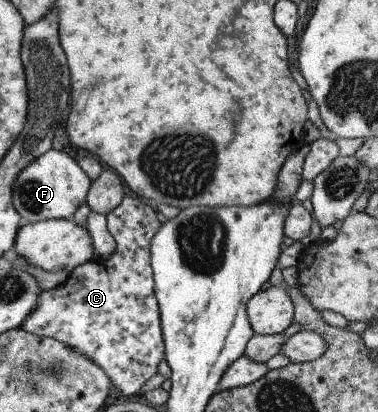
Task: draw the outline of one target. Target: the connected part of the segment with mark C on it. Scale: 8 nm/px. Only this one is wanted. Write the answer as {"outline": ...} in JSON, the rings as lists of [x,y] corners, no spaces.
{"outline":[[[124,195],[120,204],[117,204],[116,208],[113,208],[110,212],[108,212],[108,214],[105,214],[108,232],[112,235],[115,242],[114,252],[108,256],[107,259],[94,260],[94,258],[91,258],[89,261],[79,264],[78,267],[74,267],[67,274],[67,277],[62,283],[51,289],[40,291],[36,299],[35,309],[29,312],[29,315],[24,318],[23,323],[19,326],[20,329],[26,331],[27,333],[32,333],[33,335],[38,335],[39,337],[50,337],[56,339],[63,345],[79,351],[79,353],[84,357],[88,357],[88,359],[92,360],[93,363],[96,363],[102,369],[102,372],[104,372],[104,374],[108,377],[110,384],[112,384],[112,386],[114,386],[114,388],[116,388],[116,390],[121,392],[124,396],[130,396],[130,394],[136,394],[136,392],[139,392],[140,387],[146,382],[146,380],[157,373],[158,363],[164,360],[163,340],[159,321],[159,308],[154,294],[153,272],[151,271],[151,264],[149,263],[149,244],[151,238],[161,227],[161,223],[156,219],[157,215],[158,213],[148,206],[148,204],[144,204],[140,198],[136,198],[136,196]]]}

